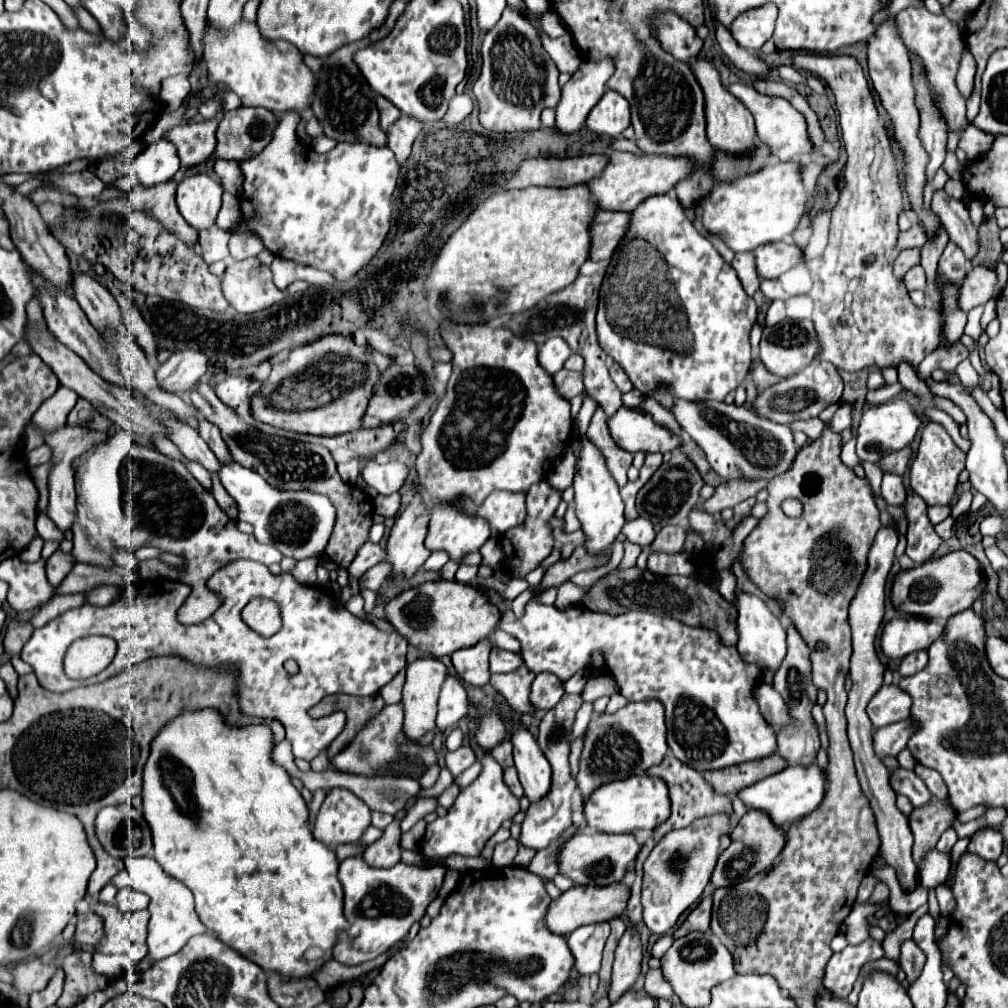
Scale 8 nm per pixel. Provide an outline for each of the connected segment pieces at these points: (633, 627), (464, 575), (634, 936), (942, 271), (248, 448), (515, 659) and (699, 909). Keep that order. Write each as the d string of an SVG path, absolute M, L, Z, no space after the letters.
M536 600L528 602L520 620L512 622L502 618L500 628L520 640L524 664L532 672L552 672L562 682L572 678L578 670L588 668L592 654L600 652L604 658L604 668L616 680L628 702L656 698L664 704L668 746L678 760L698 768L698 772L766 758L776 750L776 732L762 718L754 698L754 688L762 676L762 670L756 664L744 662L742 656L738 656L736 646L722 644L718 632L710 628L694 628L682 624L680 620L654 616L650 612L626 612L612 616L606 612L592 612L588 608L558 610L554 606L542 606Z
M462 564L462 566L458 568L458 572L456 572L456 580L460 580L460 582L470 582L470 580L476 578L476 574L478 574L478 566Z
M626 930L622 940L616 948L616 960L612 970L612 988L610 988L610 1002L616 1002L618 996L634 988L642 966L642 942L636 930Z
M948 242L944 254L940 256L940 262L938 262L938 276L944 282L948 280L948 284L956 284L956 282L964 280L966 270L968 270L968 262L966 262L962 250L954 242Z
M208 382L196 384L186 394L186 400L190 404L194 404L194 408L198 408L208 422L212 422L220 428L222 440L226 442L234 462L256 470L270 486L274 486L278 490L310 490L310 492L318 492L318 494L324 494L330 498L330 502L336 508L336 526L328 540L326 552L334 562L338 562L340 566L346 568L354 560L356 550L368 540L368 530L372 526L372 512L362 512L360 502L354 498L352 486L342 482L340 474L336 472L336 462L332 460L330 450L320 444L310 444L310 442L264 434L264 432L248 426L246 422L242 422L238 418L238 414L232 408L228 408L216 396L216 392L208 386Z
M492 646L492 652L490 652L490 670L492 672L512 672L518 666L522 666L522 658L518 654Z
M704 896L700 900L700 904L688 914L688 918L680 924L680 928L676 928L674 932L674 938L678 936L686 936L694 930L698 932L708 932L710 928L710 908L712 908L712 898L710 896Z

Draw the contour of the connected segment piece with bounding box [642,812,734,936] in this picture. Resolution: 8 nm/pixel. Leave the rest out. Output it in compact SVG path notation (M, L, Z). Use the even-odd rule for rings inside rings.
M726 812L704 816L694 820L688 828L668 832L650 852L644 862L644 884L642 884L642 906L644 924L650 932L662 936L680 918L680 914L692 906L704 892L710 876L714 872L716 860L720 856L722 836L730 836L734 828L734 818Z

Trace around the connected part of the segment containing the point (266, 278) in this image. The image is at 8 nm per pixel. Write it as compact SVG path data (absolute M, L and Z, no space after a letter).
M248 258L242 262L234 262L226 268L224 272L224 280L222 280L222 292L226 296L226 300L230 302L232 308L236 308L242 314L254 314L254 312L262 312L278 302L284 300L284 292L278 290L272 282L272 272L270 268L262 266L256 258Z

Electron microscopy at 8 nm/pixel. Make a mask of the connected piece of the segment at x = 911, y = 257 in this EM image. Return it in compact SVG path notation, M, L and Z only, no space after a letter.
M910 248L910 250L902 250L900 256L894 262L894 274L896 276L904 276L912 266L920 264L920 250L918 248Z

